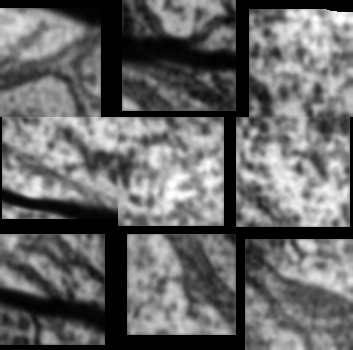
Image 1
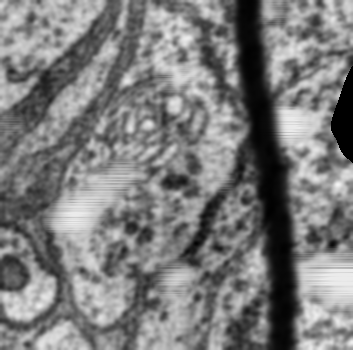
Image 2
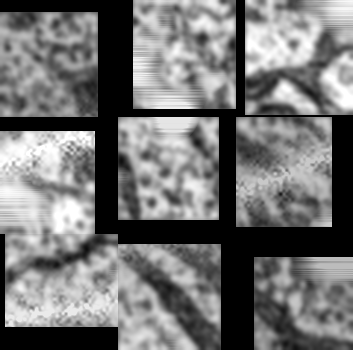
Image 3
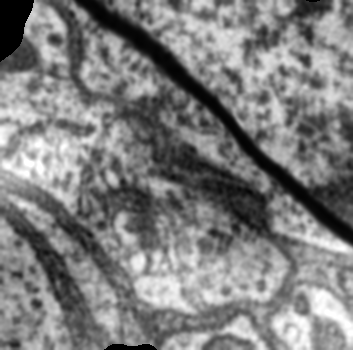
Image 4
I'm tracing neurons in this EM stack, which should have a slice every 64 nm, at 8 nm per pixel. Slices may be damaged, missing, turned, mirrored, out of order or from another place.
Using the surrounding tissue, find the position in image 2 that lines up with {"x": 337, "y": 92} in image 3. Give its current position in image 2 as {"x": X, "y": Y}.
{"x": 52, "y": 328}

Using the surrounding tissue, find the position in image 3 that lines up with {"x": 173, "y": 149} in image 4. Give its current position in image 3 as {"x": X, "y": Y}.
{"x": 249, "y": 163}

